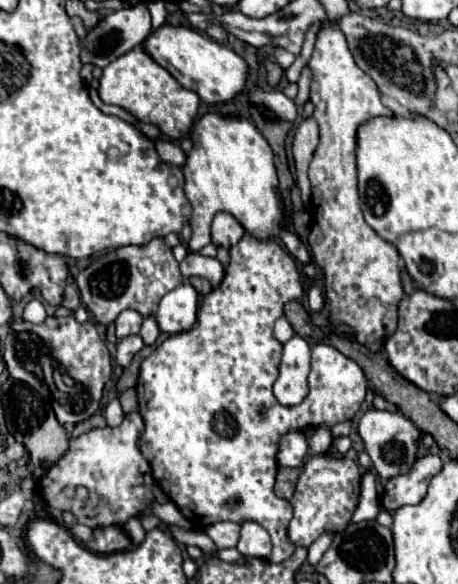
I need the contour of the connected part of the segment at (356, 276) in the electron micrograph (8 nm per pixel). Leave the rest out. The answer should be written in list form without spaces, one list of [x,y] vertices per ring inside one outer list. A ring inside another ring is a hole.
[[[337,23],[321,27],[309,69],[313,73],[313,117],[319,125],[319,147],[309,163],[313,207],[309,245],[313,261],[323,275],[331,325],[349,325],[353,337],[369,345],[387,339],[397,329],[397,305],[403,297],[403,287],[397,249],[365,223],[359,207],[355,165],[357,129],[375,117],[393,117],[393,111],[381,103],[377,83],[357,67]]]

